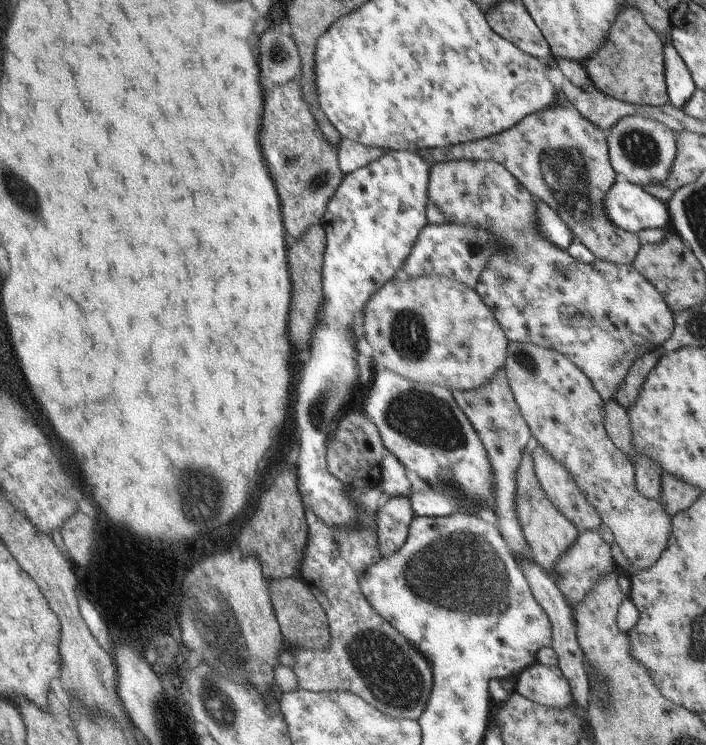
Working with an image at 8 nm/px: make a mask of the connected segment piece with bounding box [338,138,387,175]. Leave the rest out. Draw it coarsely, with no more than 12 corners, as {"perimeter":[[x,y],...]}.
{"perimeter":[[347,138],[340,140],[344,175],[384,156],[383,148],[367,147]]}

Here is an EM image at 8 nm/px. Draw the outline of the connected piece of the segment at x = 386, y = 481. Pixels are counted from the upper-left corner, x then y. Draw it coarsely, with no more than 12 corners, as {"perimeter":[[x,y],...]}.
{"perimeter":[[384,455],[379,489],[385,499],[408,497],[412,483],[405,465]]}

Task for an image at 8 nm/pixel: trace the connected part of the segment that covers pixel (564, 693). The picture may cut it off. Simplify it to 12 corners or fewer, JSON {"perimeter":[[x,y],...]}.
{"perimeter":[[558,666],[515,676],[515,691],[548,707],[574,706]]}

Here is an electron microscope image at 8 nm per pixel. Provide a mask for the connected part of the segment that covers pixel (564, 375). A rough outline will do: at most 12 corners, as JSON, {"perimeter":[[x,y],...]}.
{"perimeter":[[509,341],[504,370],[533,436],[633,566],[673,517],[634,484],[604,399],[569,357]]}

